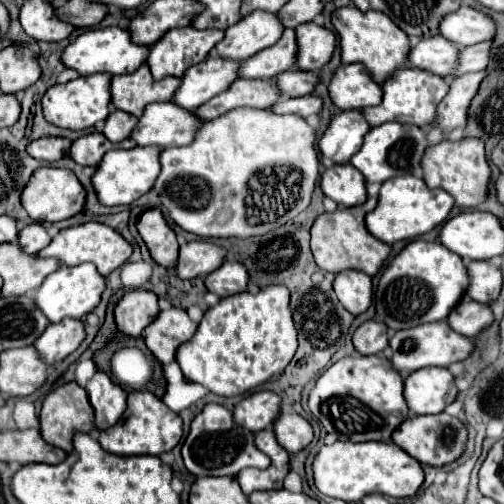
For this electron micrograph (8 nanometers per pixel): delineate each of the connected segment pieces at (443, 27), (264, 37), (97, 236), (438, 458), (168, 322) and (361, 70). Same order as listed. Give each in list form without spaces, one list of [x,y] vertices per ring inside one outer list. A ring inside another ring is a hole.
[[[463,5],[455,13],[449,13],[439,25],[439,33],[445,39],[453,41],[457,47],[489,41],[495,37],[495,31],[497,25],[487,13],[481,13],[467,5]]]
[[[253,11],[225,31],[225,39],[213,47],[211,57],[245,61],[247,57],[275,45],[285,27],[275,13]]]
[[[89,221],[89,223],[77,225],[77,227],[59,231],[53,237],[53,241],[39,253],[39,257],[57,257],[65,265],[81,265],[81,263],[89,261],[89,263],[95,263],[97,271],[103,277],[107,277],[111,271],[115,271],[119,265],[123,265],[131,257],[131,253],[133,253],[131,243],[127,243],[115,229],[111,229],[103,223]]]
[[[437,413],[437,415],[415,415],[403,421],[393,433],[393,441],[407,451],[413,459],[417,459],[421,465],[431,465],[431,467],[443,467],[453,461],[457,461],[467,445],[467,427],[461,423],[457,417],[451,417],[447,413]]]
[[[173,307],[161,311],[159,317],[145,329],[145,343],[161,363],[173,363],[177,347],[189,341],[195,331],[197,323],[193,323],[183,309]]]
[[[359,63],[341,65],[329,85],[331,101],[339,109],[355,109],[361,111],[371,105],[379,105],[383,97],[383,89],[379,83],[373,81],[373,77],[367,73],[367,69]]]

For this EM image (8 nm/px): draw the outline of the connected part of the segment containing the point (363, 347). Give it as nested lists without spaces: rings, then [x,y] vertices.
[[[365,321],[353,333],[353,345],[361,355],[377,355],[389,345],[387,325],[379,321]]]

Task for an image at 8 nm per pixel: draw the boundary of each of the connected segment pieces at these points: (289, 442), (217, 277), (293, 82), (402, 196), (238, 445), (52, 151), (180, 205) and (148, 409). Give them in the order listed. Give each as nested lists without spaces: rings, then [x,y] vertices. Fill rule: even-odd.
[[[281,413],[273,423],[279,445],[289,453],[299,453],[313,441],[313,427],[297,413]]]
[[[225,261],[217,271],[205,277],[205,285],[219,297],[237,295],[241,291],[247,291],[247,269],[243,269],[243,263]]]
[[[293,69],[293,71],[281,73],[277,77],[277,83],[279,83],[279,89],[281,89],[283,95],[287,95],[287,97],[303,97],[303,95],[313,93],[315,85],[319,83],[319,75]]]
[[[413,175],[393,177],[387,179],[379,191],[379,201],[375,211],[367,213],[367,229],[383,243],[395,243],[395,241],[413,241],[415,237],[421,237],[429,231],[433,231],[437,225],[441,225],[451,207],[455,205],[453,197],[445,193],[443,189],[429,189],[423,179]]]
[[[215,403],[205,405],[203,411],[193,419],[191,431],[183,443],[183,461],[185,461],[185,467],[197,477],[207,477],[207,475],[235,477],[241,469],[247,469],[247,467],[267,469],[271,463],[269,457],[257,449],[253,441],[253,433],[249,429],[243,429],[241,425],[235,425],[233,411]]]
[[[41,137],[41,139],[35,139],[29,143],[27,151],[31,157],[35,159],[43,159],[43,161],[59,161],[63,155],[69,153],[69,147],[71,147],[71,139],[65,139],[65,137]]]
[[[239,107],[205,125],[197,131],[195,141],[187,147],[171,147],[161,151],[161,175],[155,181],[155,191],[161,203],[169,209],[171,219],[185,231],[201,237],[239,237],[249,239],[285,225],[305,211],[311,203],[315,183],[319,179],[319,157],[315,149],[317,131],[299,115],[277,115],[271,109]],[[219,209],[231,209],[233,217],[225,225],[215,223]]]
[[[133,391],[127,397],[127,409],[117,425],[99,433],[99,443],[113,455],[161,455],[171,451],[183,435],[183,421],[161,399],[149,391]]]

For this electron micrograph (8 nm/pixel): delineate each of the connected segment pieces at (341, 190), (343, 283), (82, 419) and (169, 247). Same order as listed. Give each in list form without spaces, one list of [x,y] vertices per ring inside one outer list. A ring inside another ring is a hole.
[[[351,163],[325,169],[321,173],[321,189],[341,207],[361,205],[367,199],[365,177]]]
[[[341,271],[333,283],[339,303],[353,315],[365,313],[373,301],[373,283],[371,277],[361,271]]]
[[[73,381],[73,383],[67,383],[67,385],[51,391],[45,397],[41,413],[39,413],[41,435],[43,435],[43,439],[49,445],[61,447],[63,451],[71,453],[73,451],[73,435],[75,433],[79,433],[79,431],[83,431],[83,433],[97,433],[93,419],[95,419],[95,413],[93,413],[93,407],[91,407],[89,399],[87,399],[87,391]]]
[[[159,209],[145,211],[137,223],[137,231],[143,237],[155,263],[159,263],[167,269],[177,265],[179,243],[177,243],[175,231],[167,225],[167,221]]]

